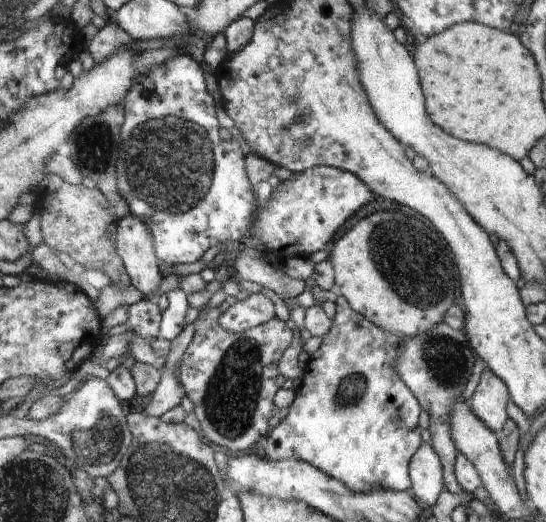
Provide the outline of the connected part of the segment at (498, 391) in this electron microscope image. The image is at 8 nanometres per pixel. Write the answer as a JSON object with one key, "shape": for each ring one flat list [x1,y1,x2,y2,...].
{"shape":[[490,369,482,371,475,393,469,398,471,409,478,415,489,429,498,432,506,420,506,406,510,395,504,381]]}

